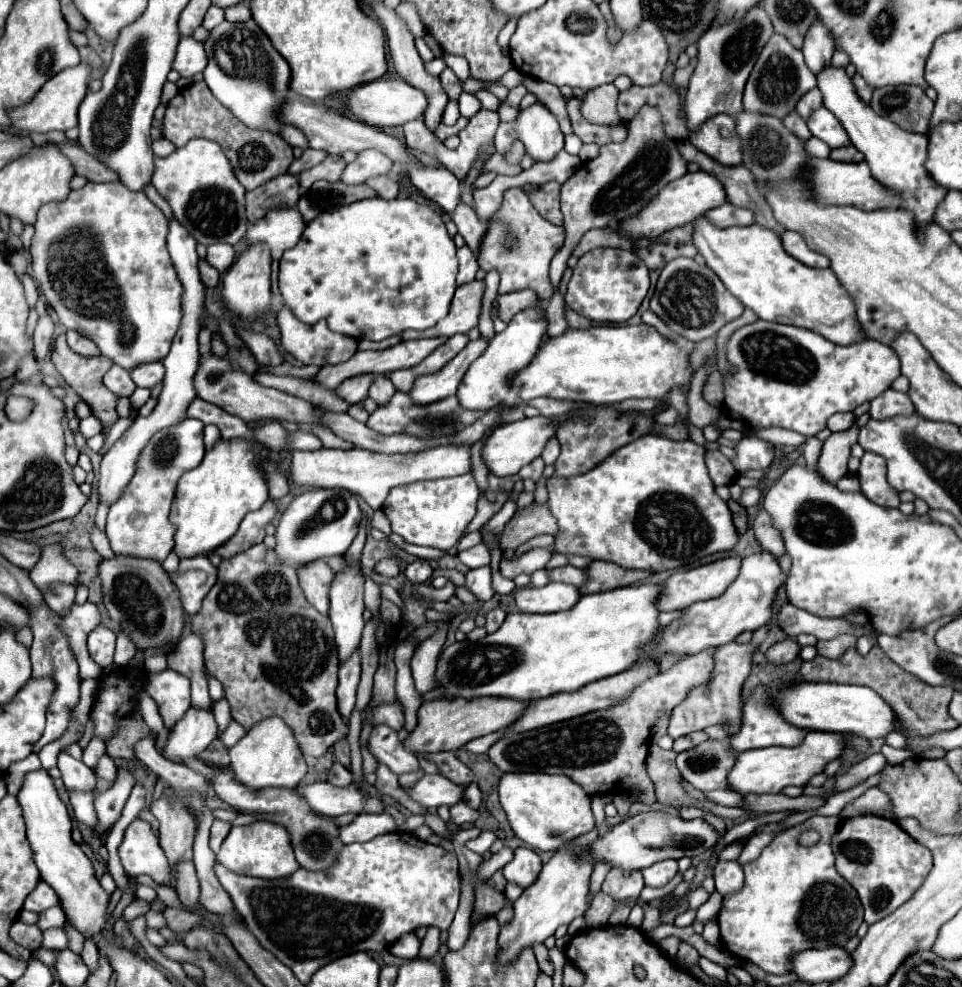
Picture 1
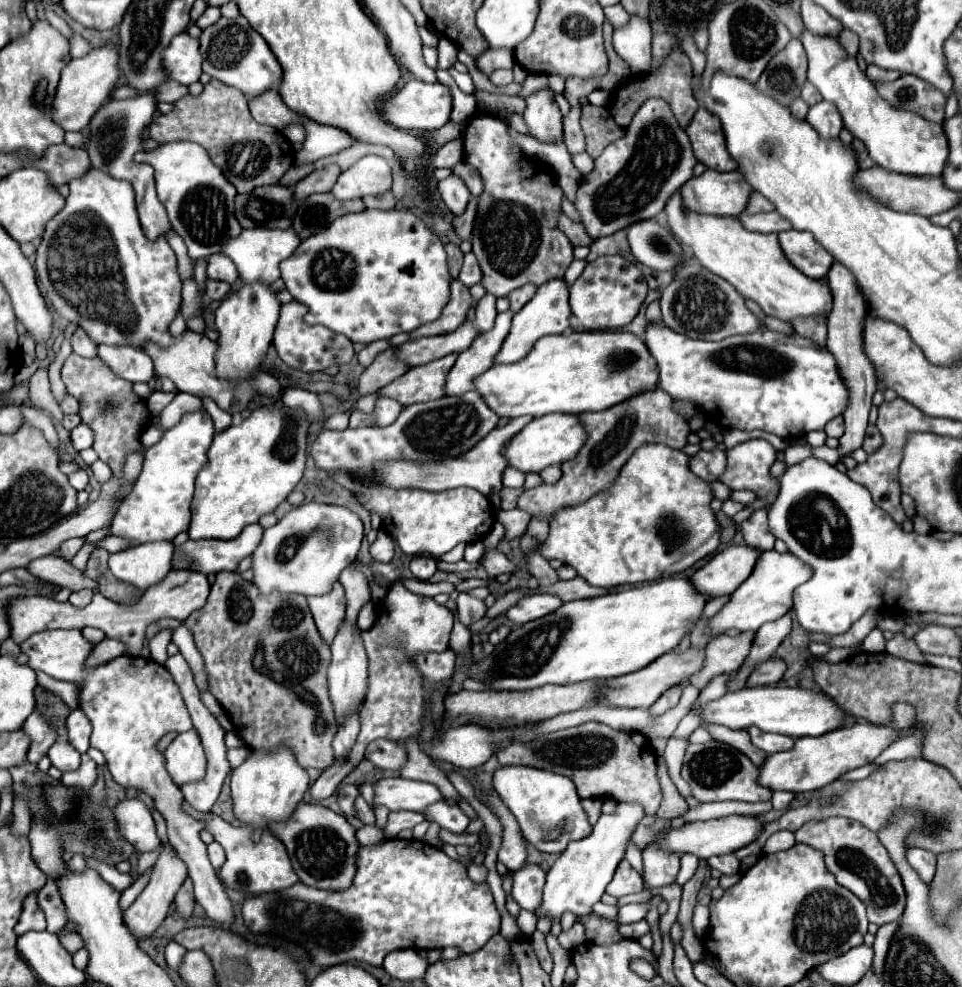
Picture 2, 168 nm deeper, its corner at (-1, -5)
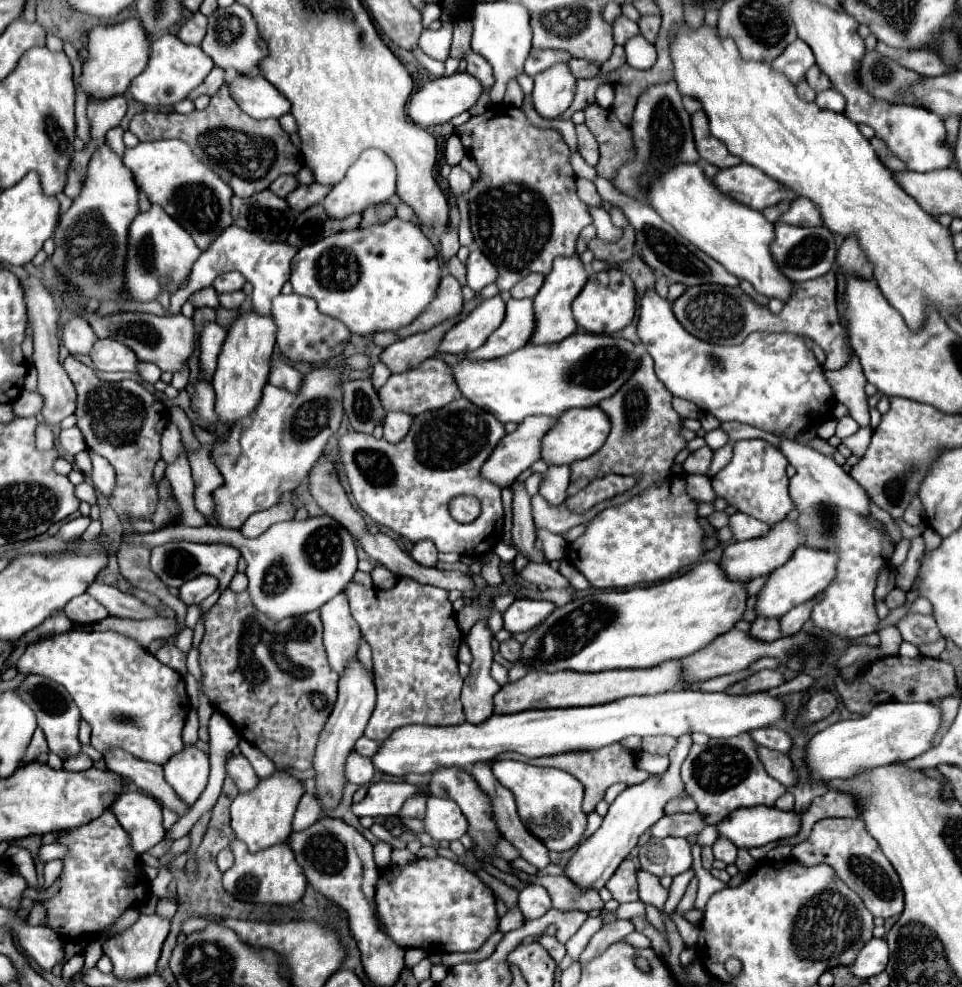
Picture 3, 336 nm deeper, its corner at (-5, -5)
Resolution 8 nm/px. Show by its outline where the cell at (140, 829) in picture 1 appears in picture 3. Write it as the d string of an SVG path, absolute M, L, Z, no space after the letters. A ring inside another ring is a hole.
M127 791L113 805L121 827L129 833L133 851L145 853L165 837L161 825L161 805L143 791Z

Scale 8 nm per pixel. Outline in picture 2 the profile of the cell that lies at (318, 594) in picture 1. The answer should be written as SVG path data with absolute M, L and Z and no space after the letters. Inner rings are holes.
M333 583L331 591L325 595L315 595L315 597L307 597L309 609L313 613L315 625L319 627L319 633L323 635L323 639L327 643L333 641L339 623L345 617L345 599L343 599L343 587L341 583Z

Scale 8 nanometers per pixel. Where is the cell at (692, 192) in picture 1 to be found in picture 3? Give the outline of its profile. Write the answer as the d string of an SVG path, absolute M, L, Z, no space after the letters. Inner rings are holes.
M741 163L731 169L719 171L713 177L713 183L725 195L759 211L781 201L791 203L797 197L783 183L775 183L775 179L763 175L763 171L759 171L757 167L749 167L749 163Z

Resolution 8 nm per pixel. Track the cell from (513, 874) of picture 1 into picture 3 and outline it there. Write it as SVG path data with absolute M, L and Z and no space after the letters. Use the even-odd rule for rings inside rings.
M533 883L519 891L519 909L525 919L539 919L551 909L551 897L545 887Z

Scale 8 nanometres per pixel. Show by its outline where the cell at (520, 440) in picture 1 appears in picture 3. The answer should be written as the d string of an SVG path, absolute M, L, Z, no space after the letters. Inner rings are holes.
M597 405L571 409L547 433L547 439L543 439L543 459L549 461L549 465L569 465L573 461L587 459L589 455L599 451L599 447L603 447L609 431L611 431L611 421Z

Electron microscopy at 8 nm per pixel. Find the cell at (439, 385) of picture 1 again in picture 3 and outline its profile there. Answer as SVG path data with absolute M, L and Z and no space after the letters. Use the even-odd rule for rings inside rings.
M511 299L503 325L487 339L483 347L469 353L469 359L495 359L503 357L531 339L535 331L535 313L531 299Z

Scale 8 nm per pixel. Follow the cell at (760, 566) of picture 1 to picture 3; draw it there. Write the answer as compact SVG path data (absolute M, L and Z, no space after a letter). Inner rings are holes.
M799 547L795 555L779 569L775 569L769 575L767 585L759 593L757 599L757 613L763 617L783 617L791 607L805 603L807 599L815 597L819 591L825 591L829 583L835 579L835 565L837 565L839 555L835 551L823 551L823 549L813 549L813 547Z

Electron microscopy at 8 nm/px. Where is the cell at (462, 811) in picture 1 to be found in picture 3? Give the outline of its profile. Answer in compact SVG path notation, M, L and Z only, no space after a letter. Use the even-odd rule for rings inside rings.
M429 797L427 811L423 817L425 833L435 841L455 841L467 833L467 819L459 805L451 799Z

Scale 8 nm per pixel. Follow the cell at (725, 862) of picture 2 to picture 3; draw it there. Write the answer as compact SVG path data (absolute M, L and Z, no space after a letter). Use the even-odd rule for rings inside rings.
M717 837L717 841L713 843L713 855L715 859L721 859L725 863L735 863L737 847L727 837Z

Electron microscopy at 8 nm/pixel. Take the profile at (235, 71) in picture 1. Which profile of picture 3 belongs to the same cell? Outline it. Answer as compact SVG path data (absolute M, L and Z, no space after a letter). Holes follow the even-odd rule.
M233 3L231 7L225 7L225 9L219 7L215 13L209 15L207 35L201 41L201 49L213 59L217 67L251 75L251 73L257 73L257 65L265 57L267 45L263 43L263 39L259 39L259 31L255 27L251 13L247 13L247 7Z

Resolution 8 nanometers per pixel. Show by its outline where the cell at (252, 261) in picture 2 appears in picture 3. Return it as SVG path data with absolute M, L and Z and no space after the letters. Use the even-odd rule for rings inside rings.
M229 225L221 235L217 235L217 239L195 261L187 285L173 295L169 313L177 313L181 309L181 305L189 299L191 293L195 293L203 287L209 287L219 275L235 269L253 285L253 295L251 295L253 311L259 315L271 315L271 299L275 295L279 295L285 281L289 281L291 259L295 253L297 253L297 249L291 247L289 243L267 243L265 239L259 239L259 235L255 235L251 231L243 231L241 227Z

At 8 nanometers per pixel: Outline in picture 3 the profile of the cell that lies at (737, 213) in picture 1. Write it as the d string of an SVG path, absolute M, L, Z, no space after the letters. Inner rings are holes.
M799 197L789 205L789 211L785 215L781 215L779 221L793 223L793 225L799 225L799 227L821 227L823 219L819 215L821 213L819 213L817 205L811 203L811 199Z

